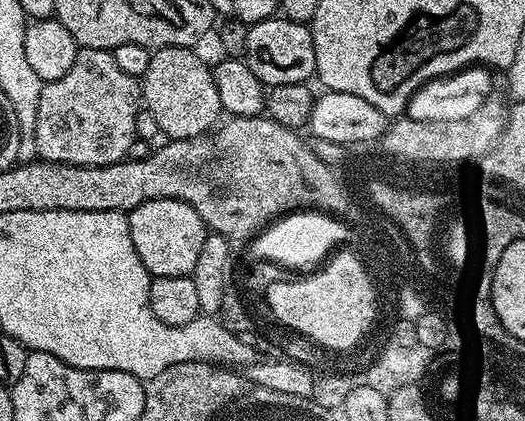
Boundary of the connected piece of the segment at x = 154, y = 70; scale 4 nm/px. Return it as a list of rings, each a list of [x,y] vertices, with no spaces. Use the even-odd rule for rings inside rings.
[[[168,45],[165,49],[152,50],[151,63],[147,63],[147,71],[139,84],[144,108],[155,117],[166,138],[188,141],[191,137],[204,137],[222,120],[223,110],[219,91],[215,91],[213,70],[192,48]]]

